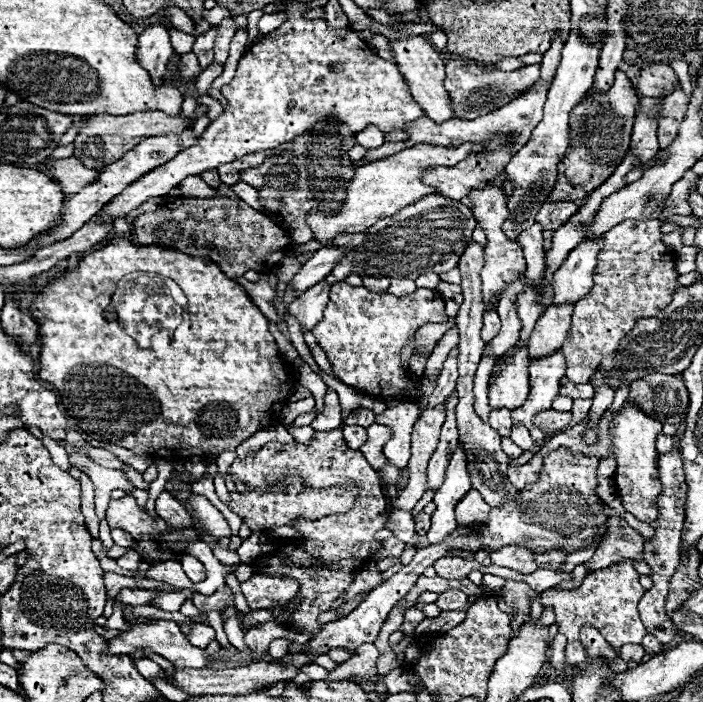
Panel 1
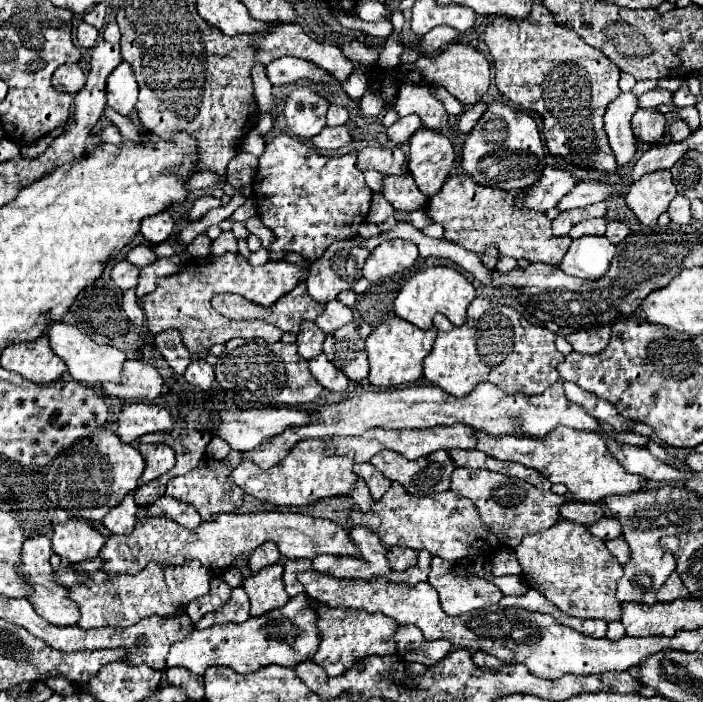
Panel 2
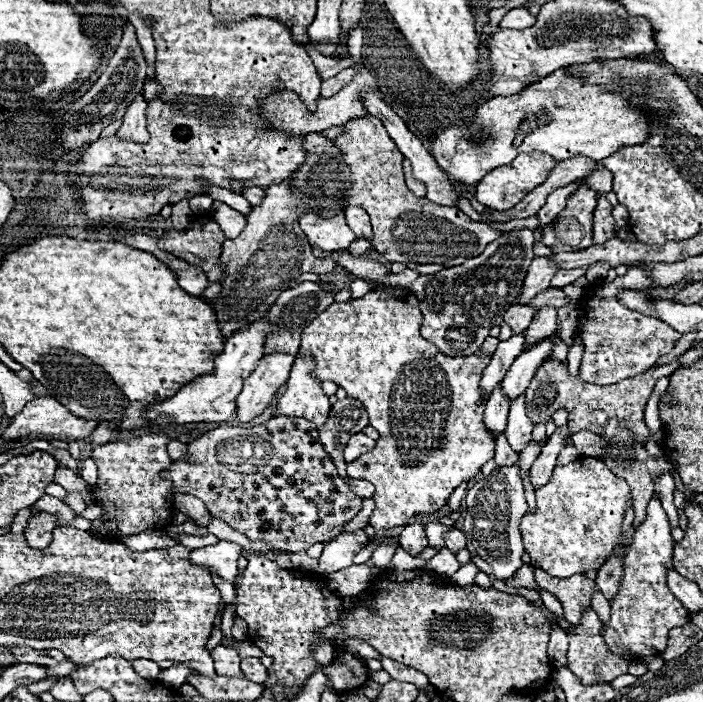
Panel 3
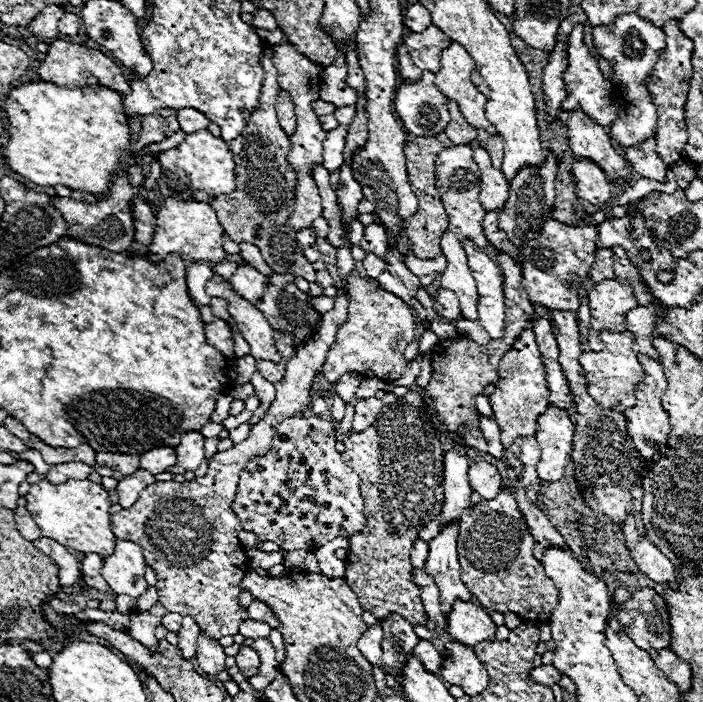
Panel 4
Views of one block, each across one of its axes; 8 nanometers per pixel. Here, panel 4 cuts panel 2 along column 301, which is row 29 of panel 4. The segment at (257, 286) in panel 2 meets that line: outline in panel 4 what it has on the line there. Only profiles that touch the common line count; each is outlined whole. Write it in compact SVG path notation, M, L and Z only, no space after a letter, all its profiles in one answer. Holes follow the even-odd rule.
M260 8L260 10L254 12L252 24L256 28L264 28L264 30L276 30L276 28L280 28L278 22L276 22L276 18L274 18L274 14L270 10L264 10L264 8Z

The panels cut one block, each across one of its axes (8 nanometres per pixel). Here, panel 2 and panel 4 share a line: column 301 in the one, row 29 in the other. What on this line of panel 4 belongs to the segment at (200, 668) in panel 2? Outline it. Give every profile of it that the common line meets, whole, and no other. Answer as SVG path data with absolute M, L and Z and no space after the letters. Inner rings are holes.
M620 14L614 24L610 26L598 26L594 28L594 44L598 52L612 62L616 80L622 82L626 88L620 92L618 102L622 106L618 120L610 126L610 138L614 138L620 146L634 146L638 142L644 142L646 138L654 136L656 132L656 108L650 100L648 88L646 88L646 76L650 74L656 58L666 46L666 34L662 28L654 26L646 18L640 18L638 14Z

